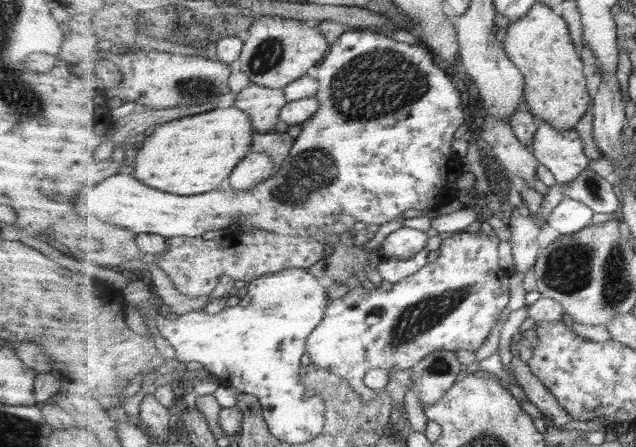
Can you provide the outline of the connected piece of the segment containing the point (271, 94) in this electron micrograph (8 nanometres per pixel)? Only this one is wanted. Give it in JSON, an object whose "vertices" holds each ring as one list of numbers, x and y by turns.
{"vertices":[[250,82,242,89,234,101,238,109,252,117,256,132,274,132,280,123,280,112,288,105,284,89,270,89]]}

